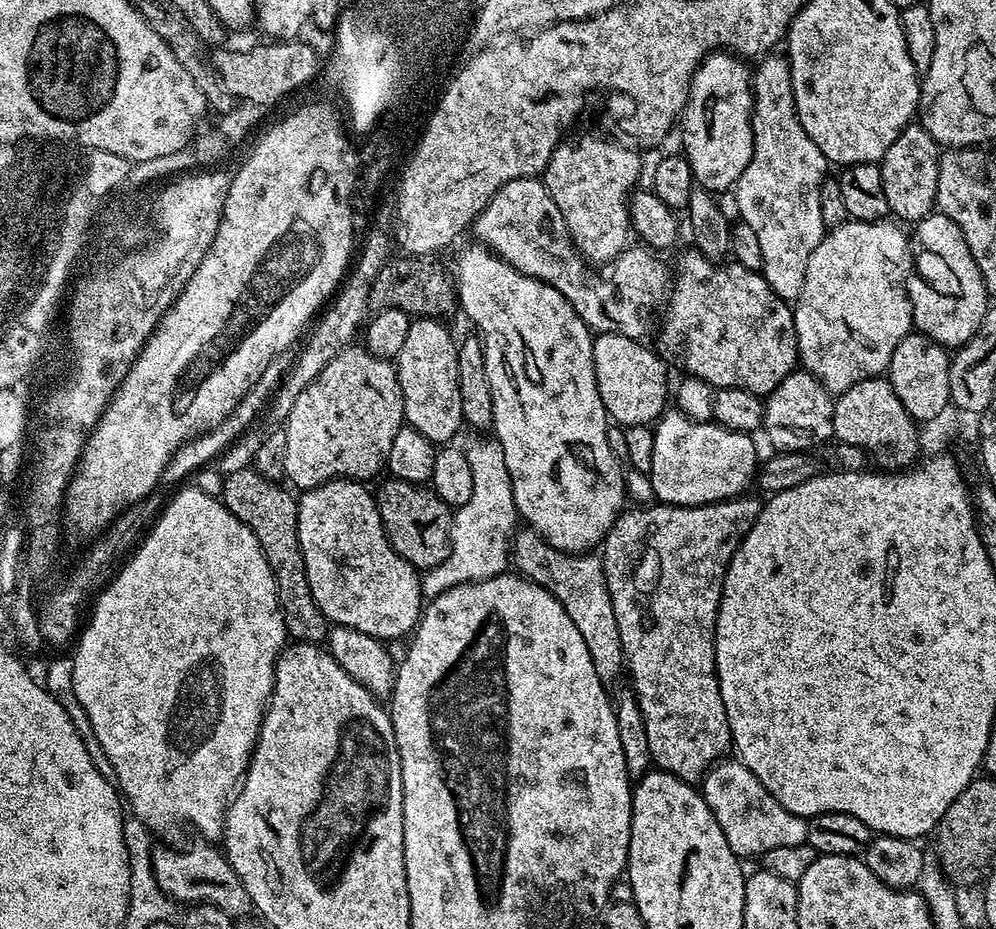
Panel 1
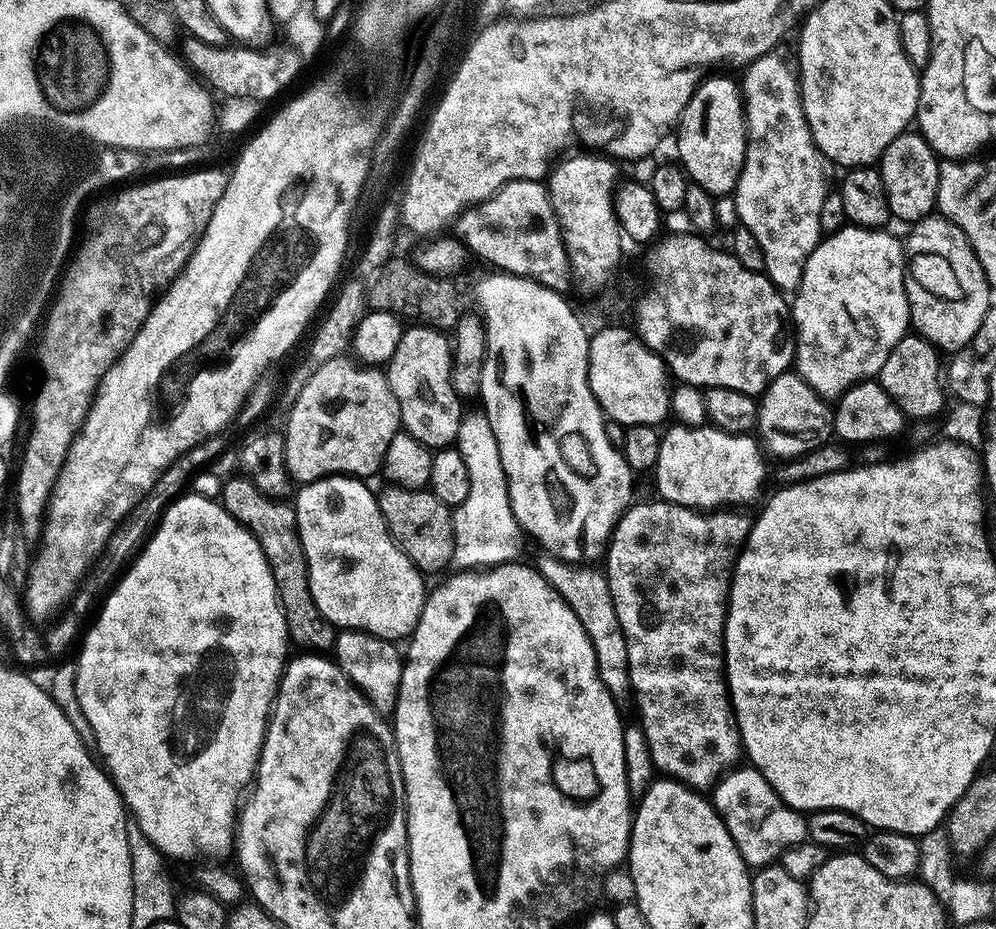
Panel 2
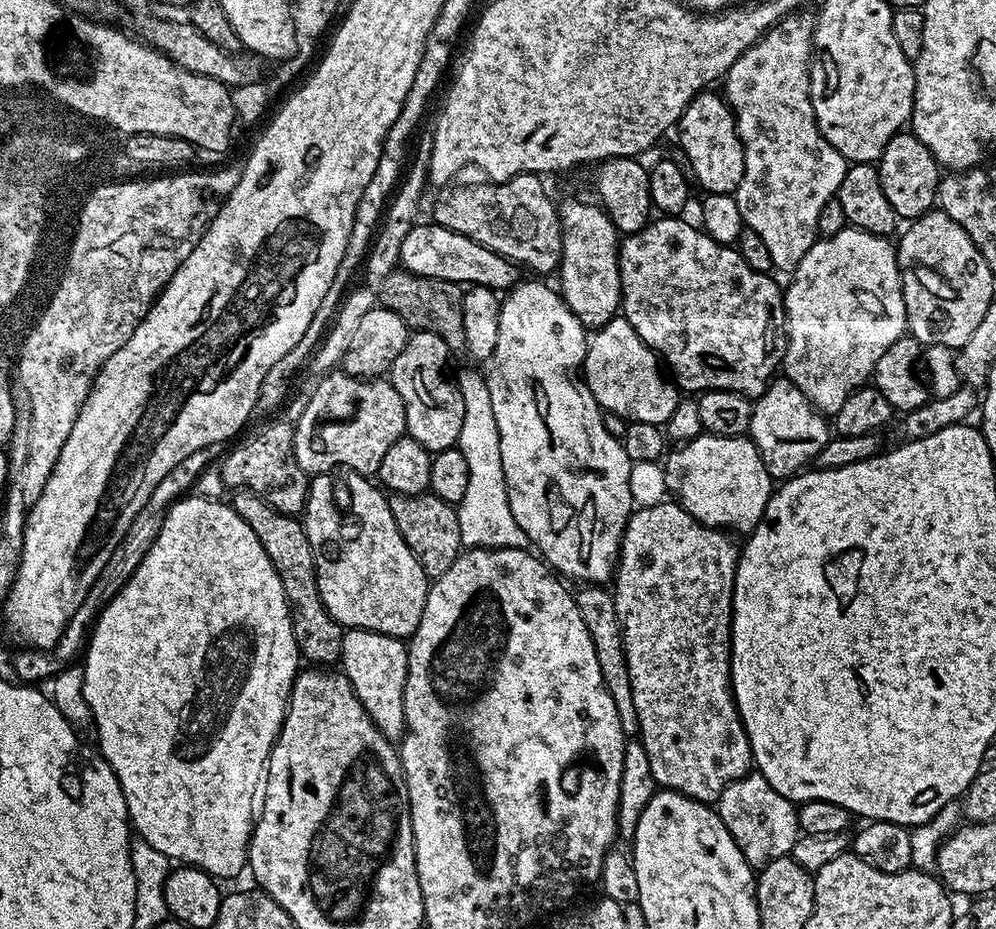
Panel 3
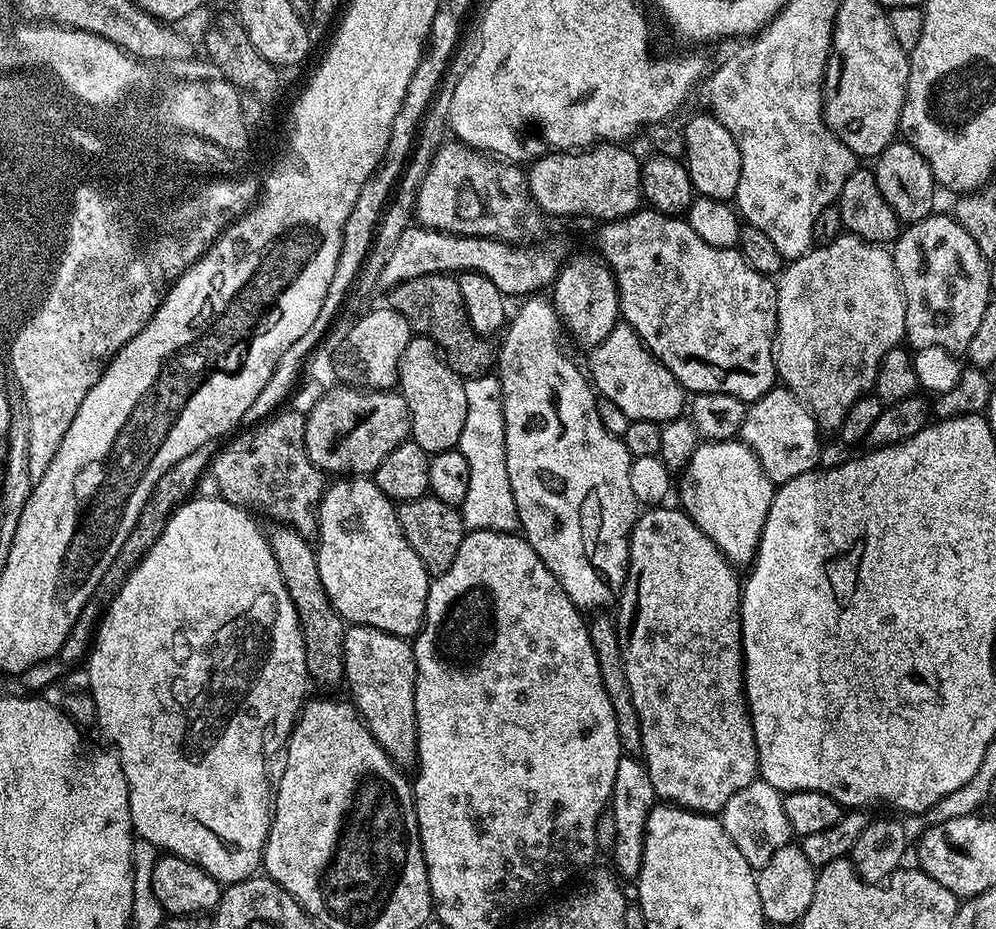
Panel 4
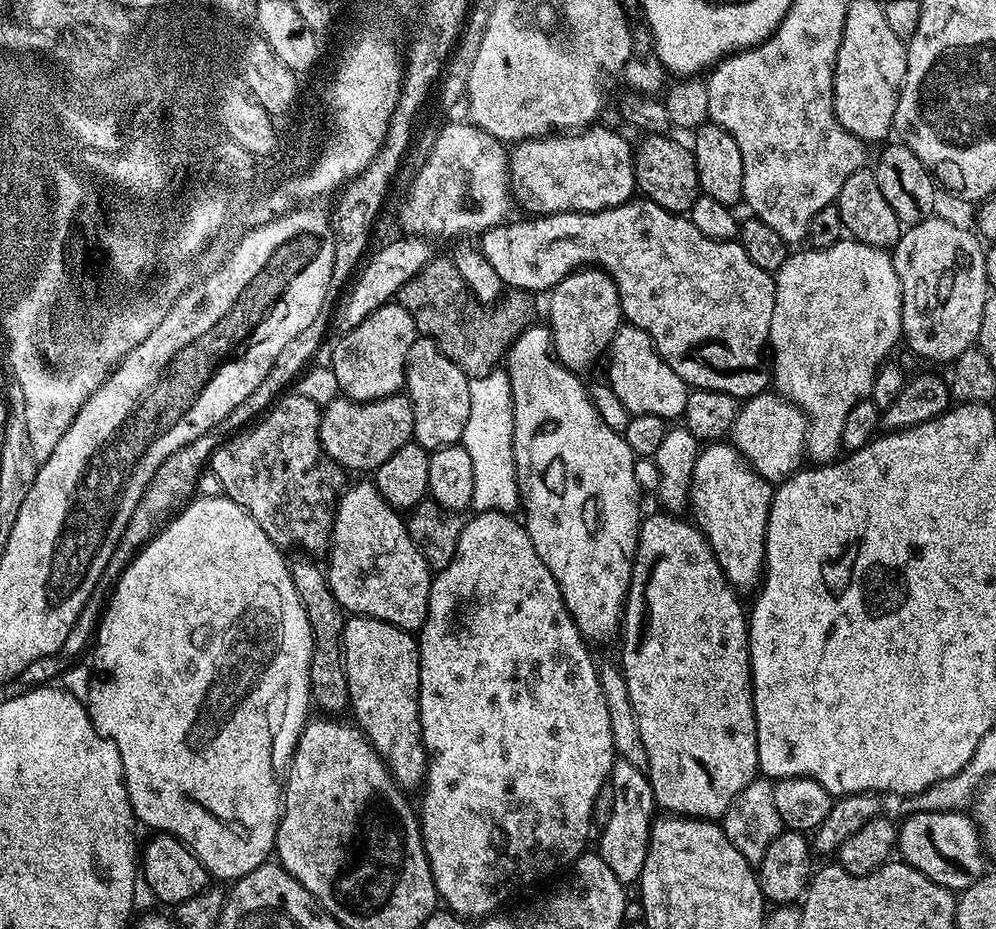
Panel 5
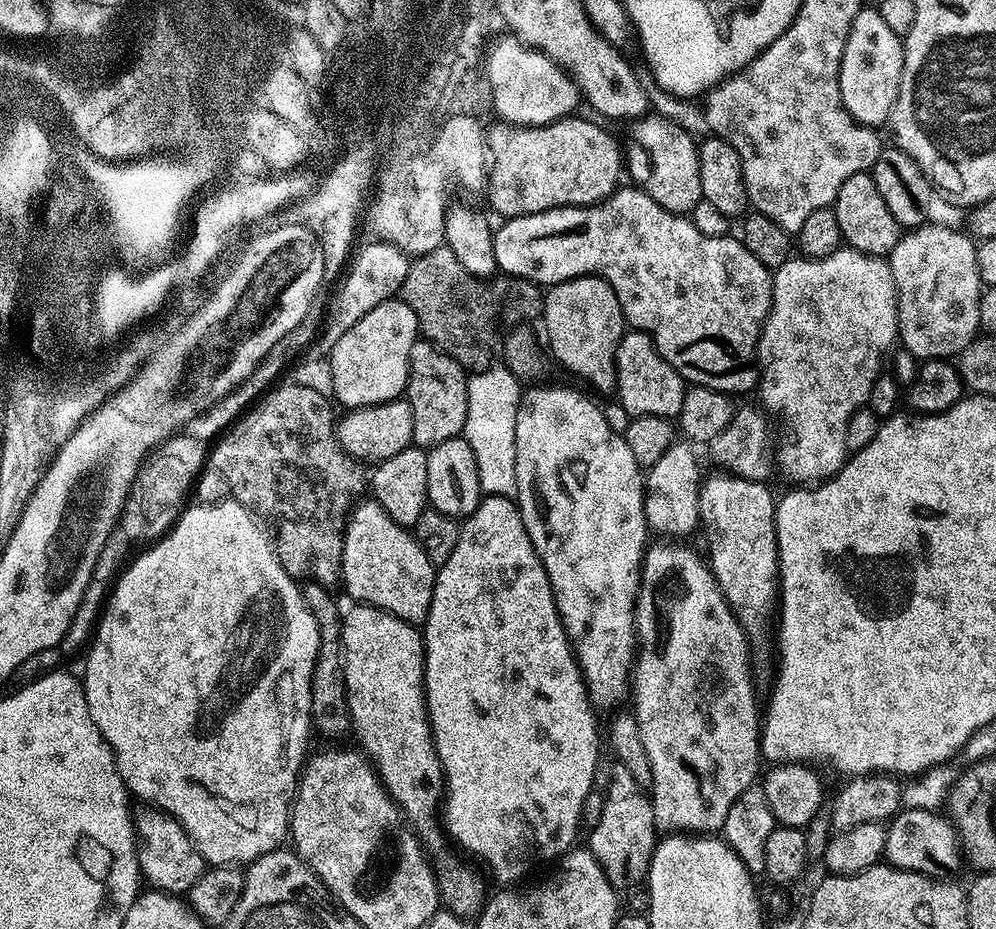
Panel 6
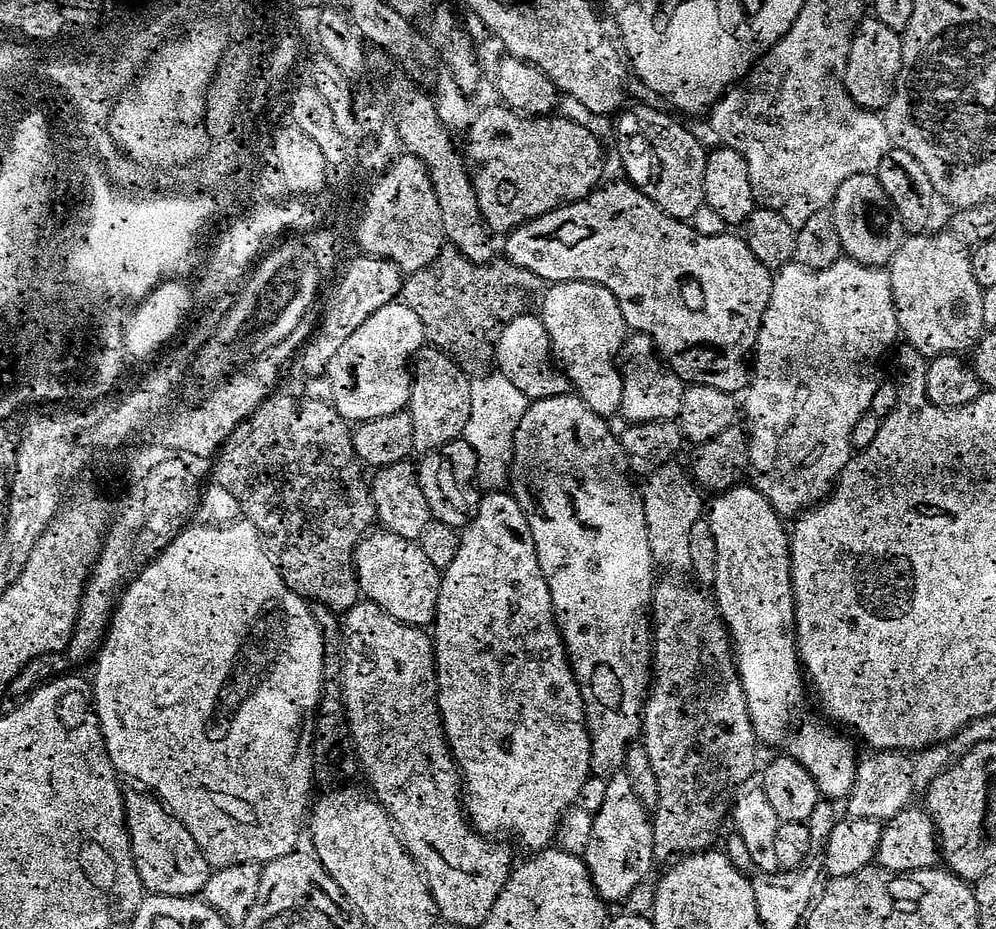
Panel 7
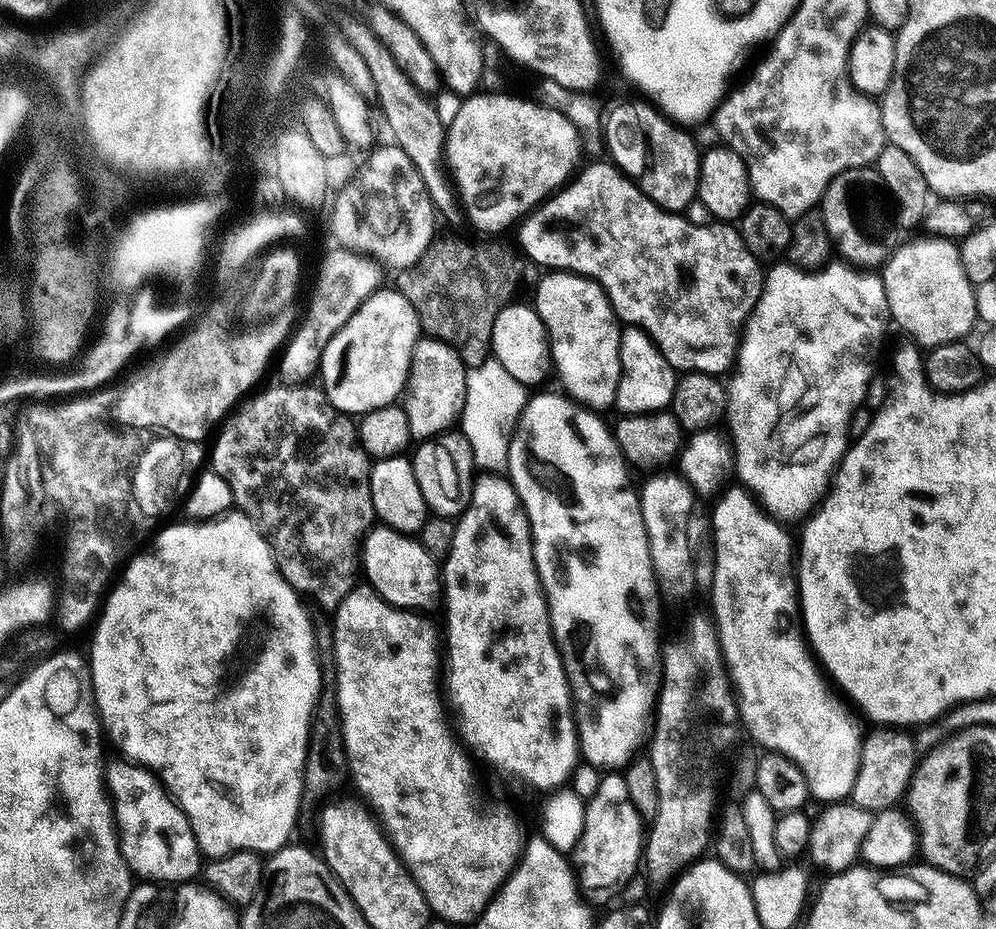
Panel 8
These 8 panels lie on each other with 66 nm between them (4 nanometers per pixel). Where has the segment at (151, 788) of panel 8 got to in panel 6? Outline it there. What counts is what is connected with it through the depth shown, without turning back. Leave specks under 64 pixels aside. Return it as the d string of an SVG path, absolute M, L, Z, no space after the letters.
M151 806L137 811L134 816L136 830L136 857L140 863L140 874L148 880L153 889L169 894L184 894L194 886L194 882L206 871L206 861L186 830L172 816Z

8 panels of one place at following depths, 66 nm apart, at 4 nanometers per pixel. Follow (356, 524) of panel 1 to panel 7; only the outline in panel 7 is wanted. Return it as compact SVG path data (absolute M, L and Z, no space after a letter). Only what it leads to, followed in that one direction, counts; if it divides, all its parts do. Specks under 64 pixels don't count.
M383 530L369 531L356 545L354 563L356 565L356 583L365 601L377 604L382 610L386 610L388 614L407 624L431 625L436 615L442 572L441 569L434 566L434 562L430 562L430 558L426 558L426 554L422 554L416 540L407 540L398 534Z

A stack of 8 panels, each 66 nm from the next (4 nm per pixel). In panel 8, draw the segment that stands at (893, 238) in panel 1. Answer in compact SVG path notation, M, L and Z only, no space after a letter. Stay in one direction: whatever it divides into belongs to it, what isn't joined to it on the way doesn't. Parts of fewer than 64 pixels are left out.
M776 262L767 269L765 278L764 278L764 289L762 294L758 298L758 302L754 306L754 310L748 316L748 322L744 325L742 329L742 335L738 340L738 347L736 349L736 361L734 367L731 369L730 375L727 377L729 380L726 380L726 391L728 393L728 410L726 413L726 425L728 424L727 435L730 437L730 447L732 449L732 454L734 457L734 472L738 477L740 475L739 483L743 485L747 491L751 492L753 496L756 497L757 501L762 505L765 512L769 516L781 521L789 522L788 520L800 520L803 521L805 518L812 516L816 512L818 505L823 501L824 497L828 495L830 491L830 485L834 480L834 473L837 468L840 466L840 461L844 459L845 452L848 451L848 445L850 443L850 435L848 436L848 427L852 424L852 415L856 412L856 407L861 403L865 403L867 394L868 394L868 384L874 377L877 375L876 372L876 359L880 356L880 347L884 344L884 335L887 334L888 328L890 329L890 317L888 314L888 303L886 302L886 290L884 289L883 279L875 271L872 270L861 270L858 268L851 267L843 262L832 262L827 266L819 269L815 272L812 270L805 270L802 268L796 268L793 264L787 262Z

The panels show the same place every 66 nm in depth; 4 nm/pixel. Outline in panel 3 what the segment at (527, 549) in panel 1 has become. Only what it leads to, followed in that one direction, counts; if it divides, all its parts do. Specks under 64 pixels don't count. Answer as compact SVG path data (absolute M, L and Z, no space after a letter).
M584 586L581 589L581 592L575 593L578 614L582 614L586 630L590 630L590 638L594 642L594 654L598 654L598 670L602 670L602 682L610 698L614 698L614 710L618 710L618 722L622 722L625 737L635 737L640 727L638 714L634 710L634 690L630 686L630 666L626 662L624 629L620 627L616 597L604 586Z

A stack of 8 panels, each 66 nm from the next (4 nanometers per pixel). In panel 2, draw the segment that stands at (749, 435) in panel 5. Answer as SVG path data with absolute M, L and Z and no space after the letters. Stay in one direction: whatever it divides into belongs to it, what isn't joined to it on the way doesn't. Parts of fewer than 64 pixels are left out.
M789 370L771 380L768 389L760 393L756 428L760 432L759 443L769 453L772 451L780 456L781 461L787 461L804 456L831 441L834 436L834 416L824 397L815 392L795 370Z

